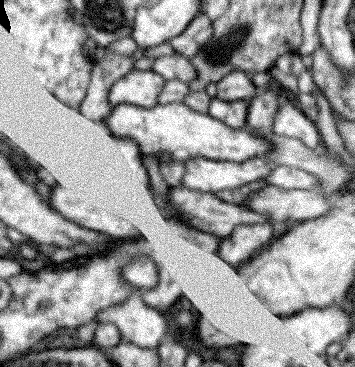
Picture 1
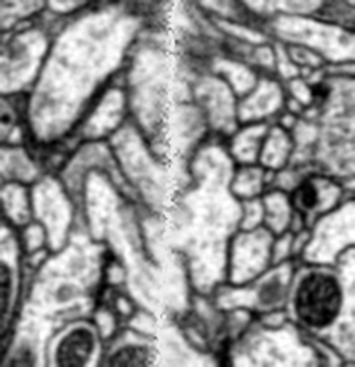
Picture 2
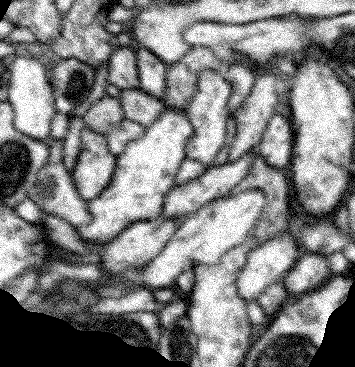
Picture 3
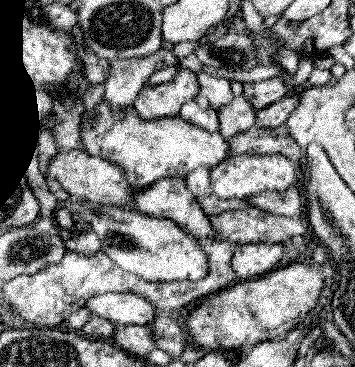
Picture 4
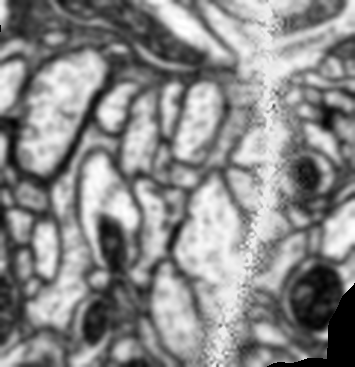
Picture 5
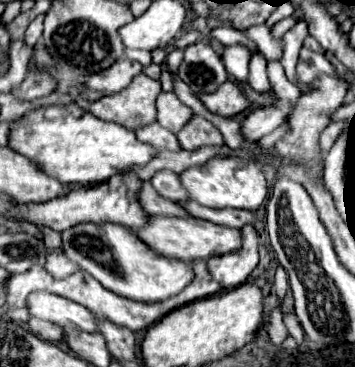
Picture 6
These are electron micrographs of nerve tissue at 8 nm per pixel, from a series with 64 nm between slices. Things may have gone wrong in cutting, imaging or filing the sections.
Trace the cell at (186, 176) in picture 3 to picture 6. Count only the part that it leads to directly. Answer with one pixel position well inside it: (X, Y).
(167, 184)

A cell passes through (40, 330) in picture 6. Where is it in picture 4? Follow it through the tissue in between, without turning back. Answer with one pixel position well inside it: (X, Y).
(96, 329)

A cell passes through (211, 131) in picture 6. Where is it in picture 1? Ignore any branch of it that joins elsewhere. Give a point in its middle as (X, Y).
(199, 102)

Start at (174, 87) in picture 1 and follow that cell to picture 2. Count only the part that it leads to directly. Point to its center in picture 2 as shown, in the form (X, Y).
(253, 214)

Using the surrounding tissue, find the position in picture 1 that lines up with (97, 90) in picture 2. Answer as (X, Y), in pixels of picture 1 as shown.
(270, 245)

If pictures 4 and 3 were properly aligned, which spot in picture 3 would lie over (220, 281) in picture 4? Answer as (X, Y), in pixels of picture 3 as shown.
(281, 178)

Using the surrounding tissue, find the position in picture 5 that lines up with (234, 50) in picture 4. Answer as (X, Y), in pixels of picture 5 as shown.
(316, 180)

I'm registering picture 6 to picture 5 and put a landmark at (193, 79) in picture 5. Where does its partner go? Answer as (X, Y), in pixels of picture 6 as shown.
(265, 201)

